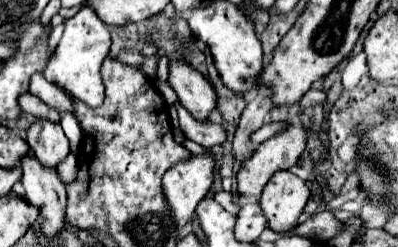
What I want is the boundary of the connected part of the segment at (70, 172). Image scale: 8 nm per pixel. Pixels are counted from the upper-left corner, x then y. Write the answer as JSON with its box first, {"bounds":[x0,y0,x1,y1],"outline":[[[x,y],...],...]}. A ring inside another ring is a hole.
{"bounds":[59,152,79,184],"outline":[[[71,152],[63,164],[59,164],[59,178],[63,180],[63,184],[71,184],[75,182],[75,176],[77,176],[77,170],[79,170],[79,162],[77,162],[77,156]]]}

